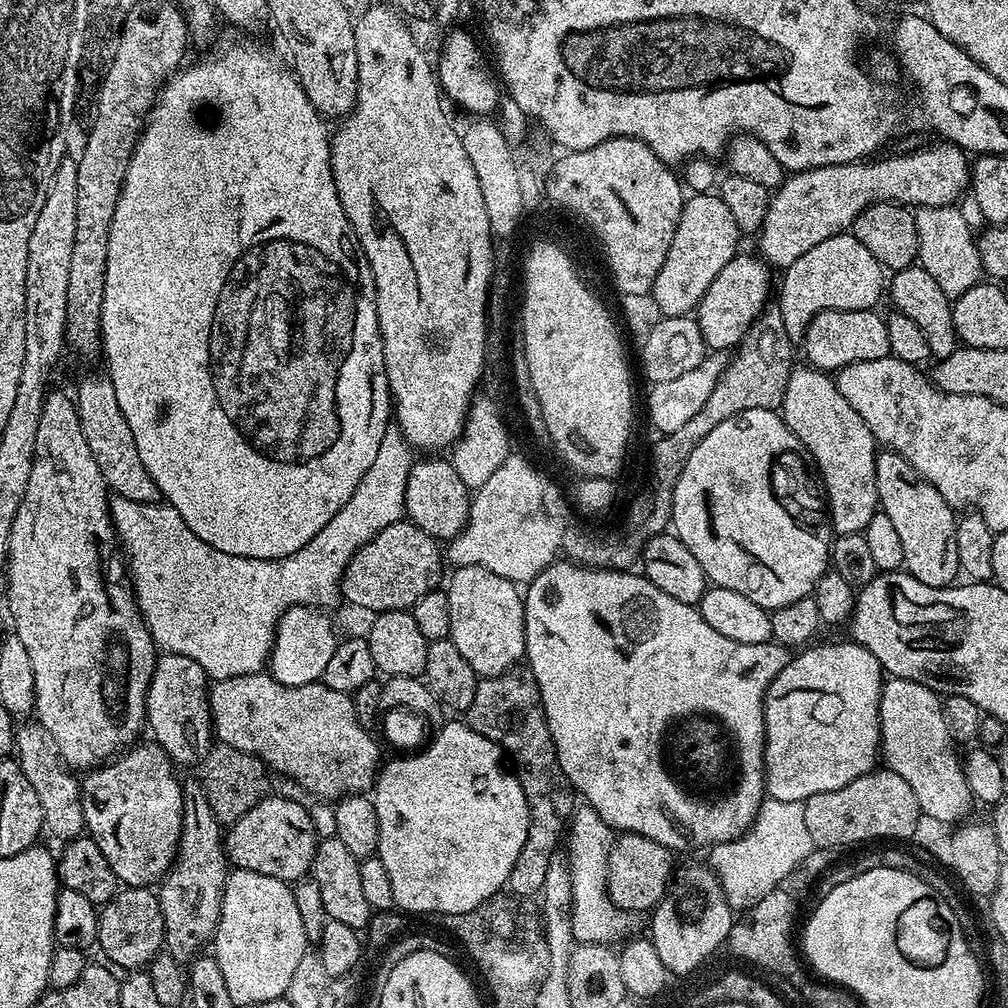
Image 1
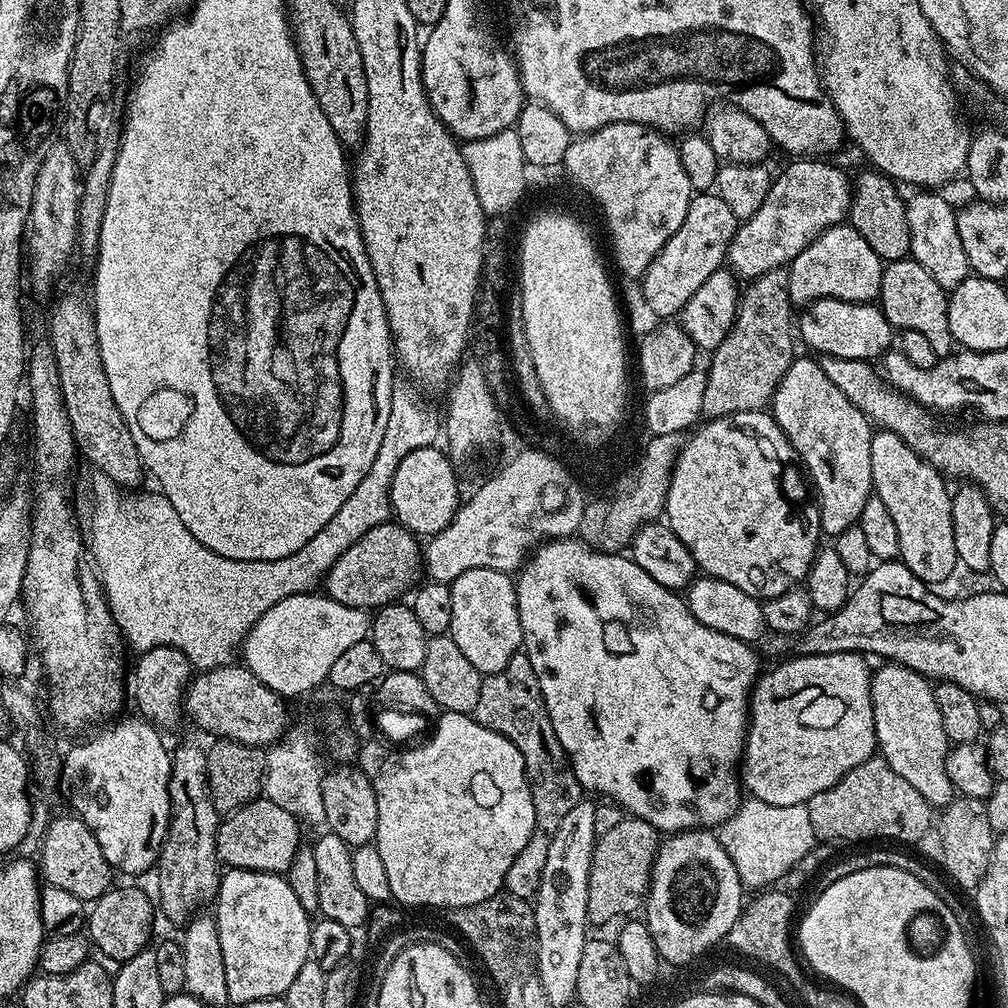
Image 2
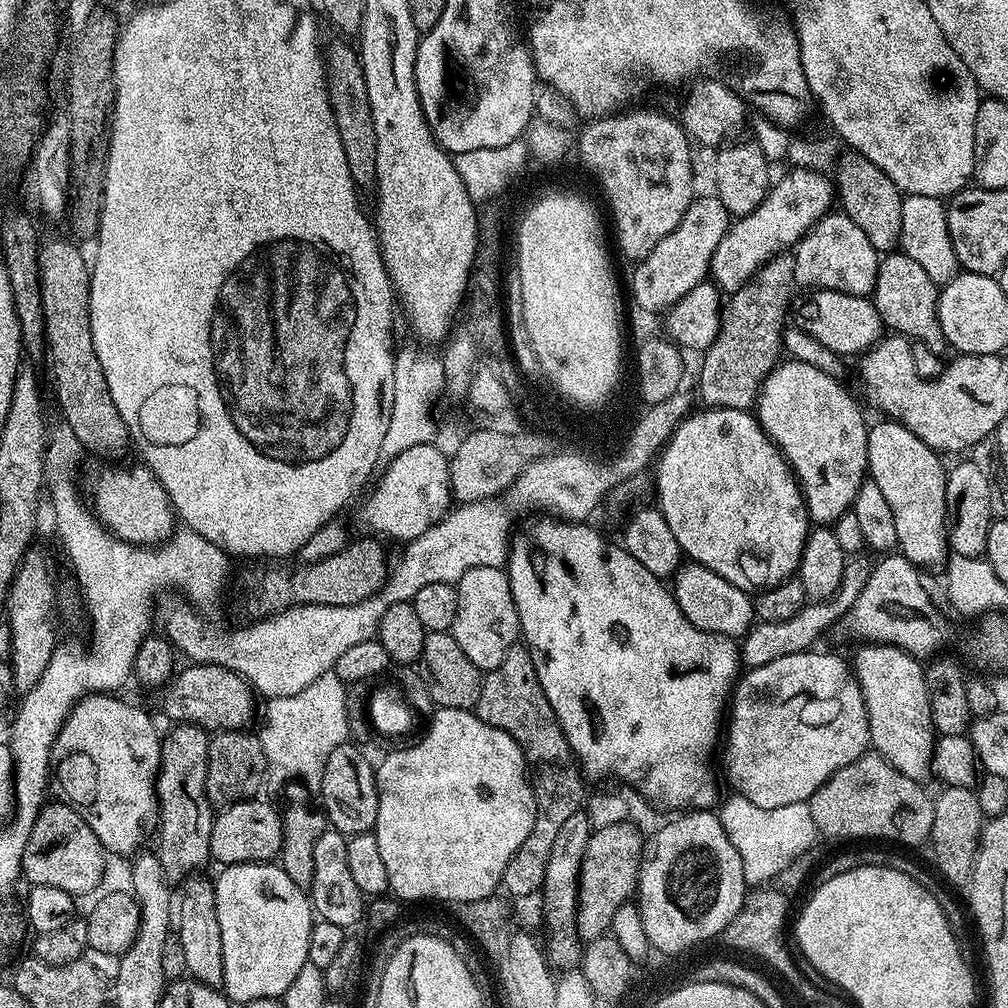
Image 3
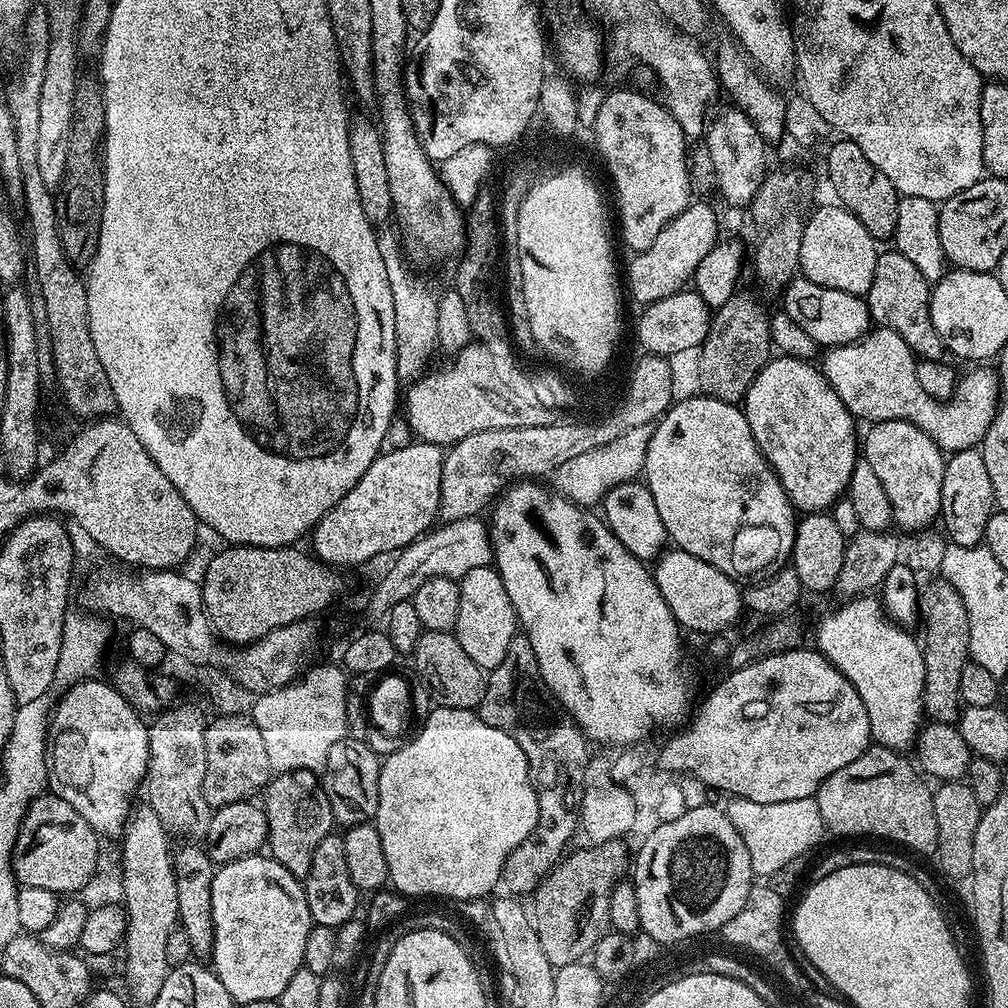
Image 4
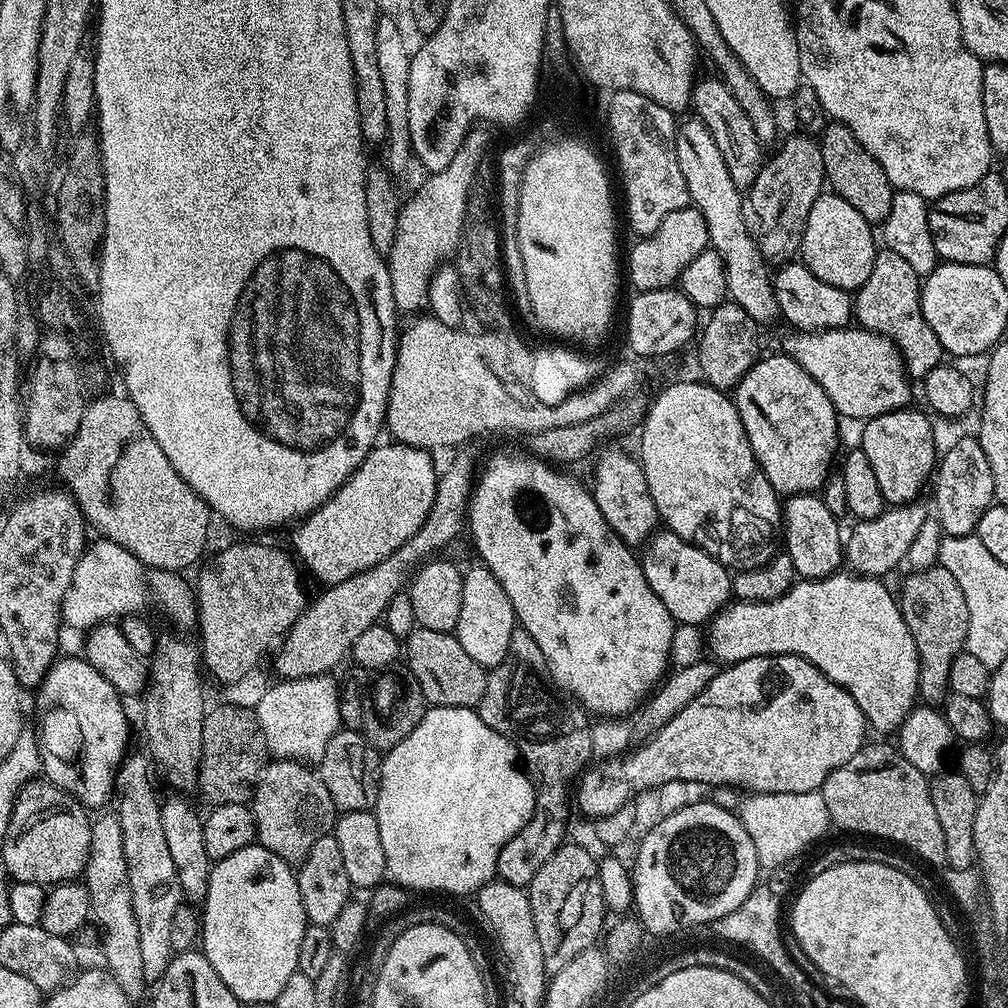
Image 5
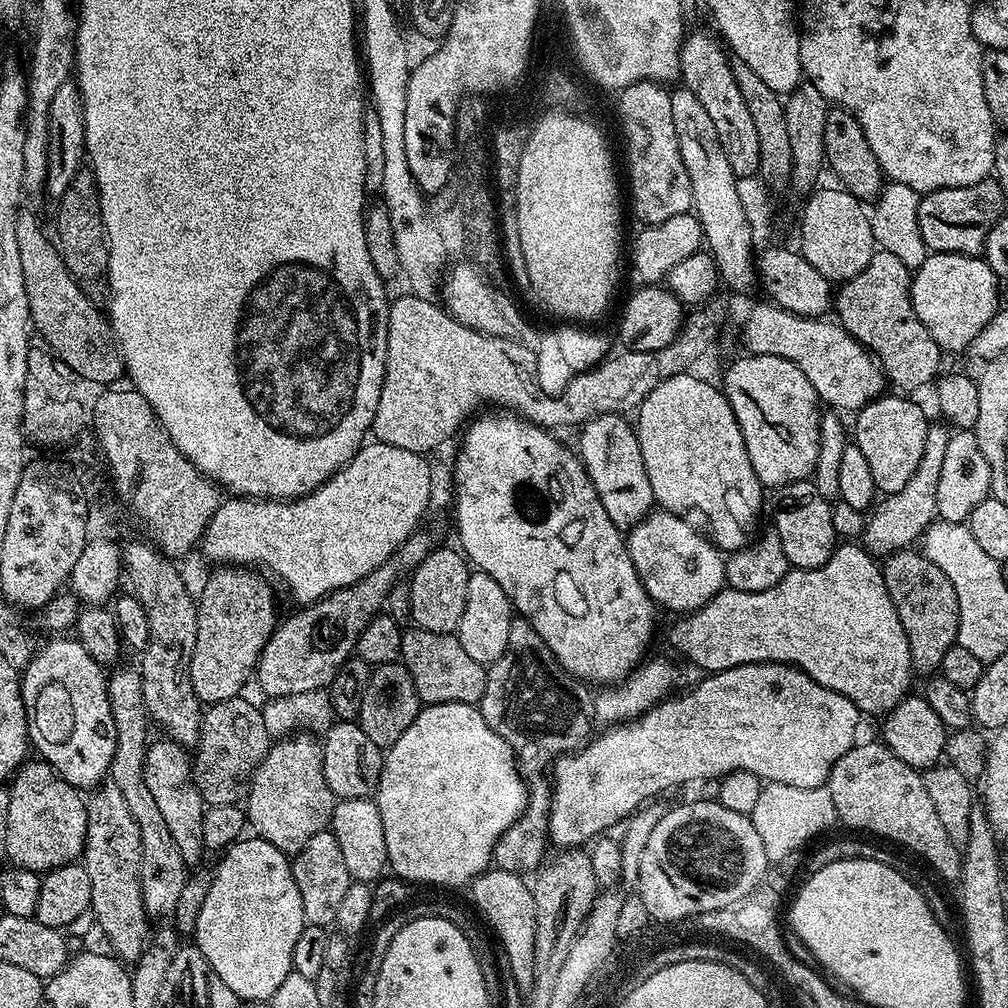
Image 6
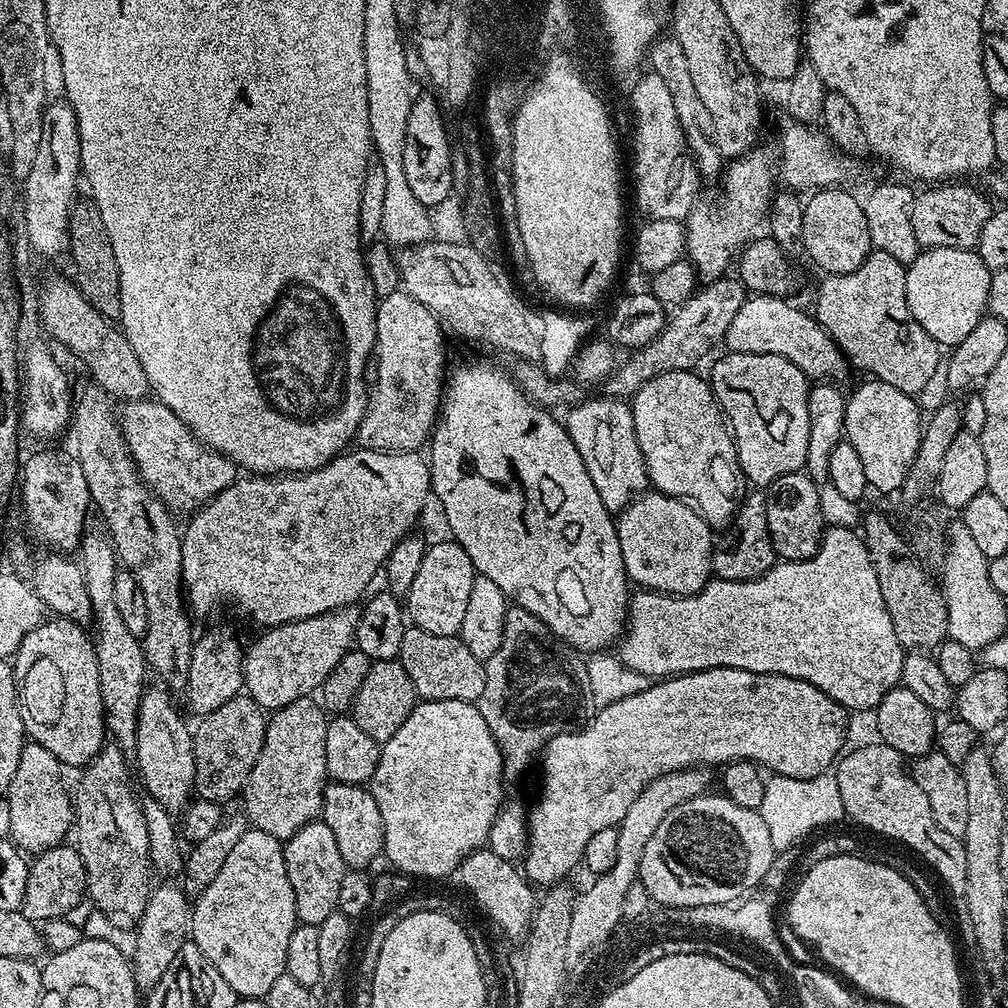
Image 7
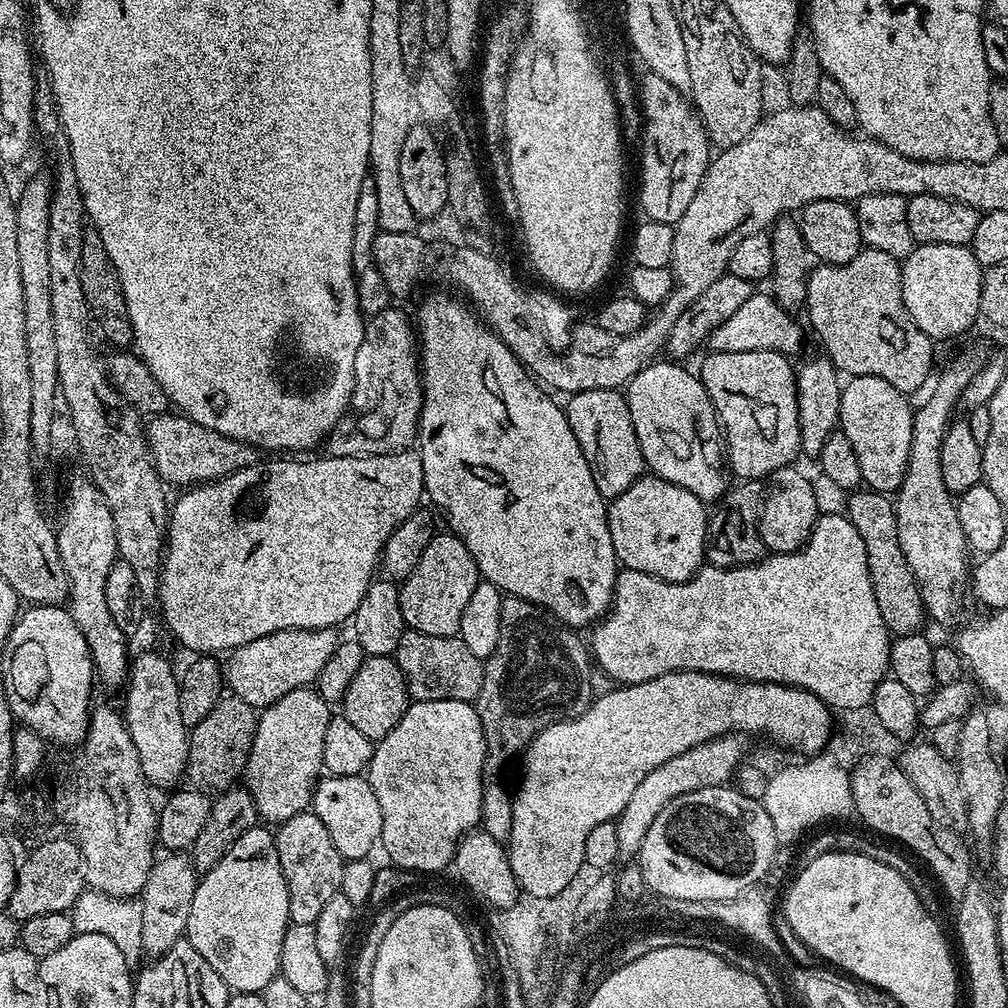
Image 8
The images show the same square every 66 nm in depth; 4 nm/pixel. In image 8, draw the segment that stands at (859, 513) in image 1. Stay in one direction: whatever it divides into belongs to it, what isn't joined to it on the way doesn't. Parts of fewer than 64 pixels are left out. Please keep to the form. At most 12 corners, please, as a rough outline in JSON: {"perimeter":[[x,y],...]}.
{"perimeter":[[770,350],[698,368],[740,480],[800,451],[796,373]]}

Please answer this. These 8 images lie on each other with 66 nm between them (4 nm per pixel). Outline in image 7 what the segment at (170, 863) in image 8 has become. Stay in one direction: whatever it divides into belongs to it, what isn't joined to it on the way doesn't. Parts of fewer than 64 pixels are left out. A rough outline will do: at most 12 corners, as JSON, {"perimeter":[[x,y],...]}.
{"perimeter":[[151,889],[134,932],[137,991],[155,989],[189,943],[190,897]]}

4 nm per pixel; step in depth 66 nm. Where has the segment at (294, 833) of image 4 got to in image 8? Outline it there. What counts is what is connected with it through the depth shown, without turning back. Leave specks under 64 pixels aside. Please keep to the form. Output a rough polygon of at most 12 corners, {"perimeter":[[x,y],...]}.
{"perimeter":[[315,687],[256,718],[242,777],[259,819],[309,811],[333,709]]}

